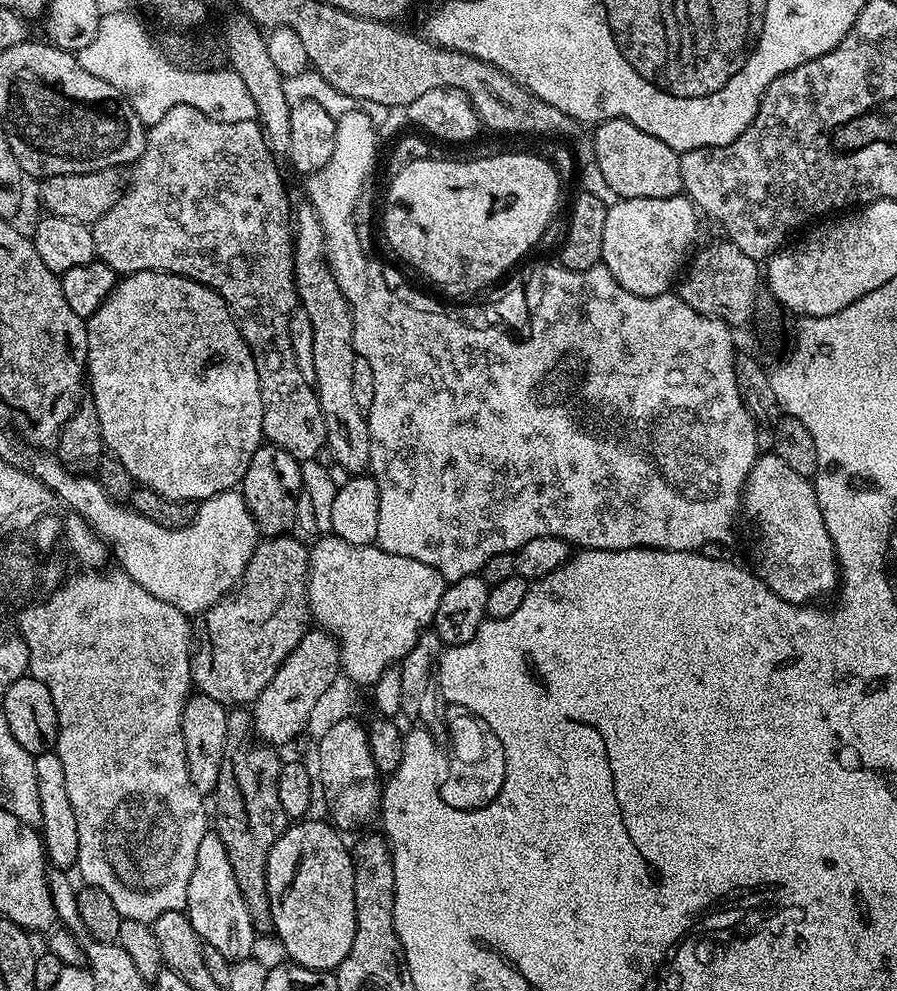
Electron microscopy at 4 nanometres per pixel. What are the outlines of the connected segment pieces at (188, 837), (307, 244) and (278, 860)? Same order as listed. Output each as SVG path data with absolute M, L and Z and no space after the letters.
M80 570L77 576L69 575L64 581L60 595L56 595L51 603L44 607L32 609L31 612L24 613L23 627L28 647L28 672L38 682L42 682L42 686L46 686L46 690L50 690L50 698L54 698L54 710L58 718L58 738L56 739L56 747L54 751L58 754L58 758L62 758L62 770L66 770L66 795L70 797L70 806L74 806L74 819L78 822L78 858L76 859L75 871L80 871L80 876L84 879L83 883L89 888L97 888L102 890L102 894L110 894L110 902L114 902L114 910L118 910L121 918L133 920L134 922L146 922L151 924L153 920L158 918L158 914L166 914L167 912L179 912L187 909L186 894L190 886L190 874L194 874L194 862L198 862L198 845L201 844L202 838L210 831L210 816L204 813L204 804L202 794L198 790L194 790L194 786L190 782L190 774L188 773L188 759L186 758L186 742L182 738L182 710L186 706L188 697L193 695L194 685L192 682L192 653L194 651L194 628L190 623L189 617L180 612L174 606L170 606L170 602L162 602L162 598L154 598L142 586L138 586L138 582L134 582L125 572L113 570Z
M301 204L301 208L299 205L294 212L292 257L296 275L296 295L310 318L310 324L314 326L314 391L322 406L322 418L328 431L326 448L329 453L332 451L331 459L346 466L348 472L364 474L369 471L372 462L372 439L365 409L357 406L354 394L350 391L354 362L357 358L352 341L352 311L330 270L328 257L324 255L322 222L318 222L318 214L311 204Z
M312 819L289 823L270 850L264 873L274 936L280 939L285 957L303 968L332 972L354 942L354 866L343 835L327 819Z

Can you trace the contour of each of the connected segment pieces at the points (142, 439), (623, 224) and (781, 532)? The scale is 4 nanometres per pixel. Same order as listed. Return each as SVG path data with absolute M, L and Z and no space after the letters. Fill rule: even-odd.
M134 272L117 279L114 290L108 295L106 302L102 302L102 306L98 306L98 310L94 310L94 314L87 317L86 323L88 326L88 366L86 369L86 380L90 385L90 398L98 410L98 422L102 426L102 438L104 439L105 449L111 455L116 456L118 462L122 462L122 466L126 466L126 470L130 470L133 481L137 485L154 490L171 500L199 502L209 500L211 496L217 496L223 492L233 491L243 481L246 470L250 466L250 458L254 458L254 454L262 447L264 427L262 426L262 394L260 393L260 383L258 382L258 370L254 366L252 351L246 346L246 342L238 330L236 321L232 319L232 313L228 311L224 299L214 290L210 290L205 284L199 284L185 276L175 276L169 272Z
M687 195L671 196L670 198L626 198L619 199L617 204L609 207L606 214L606 226L602 233L602 264L610 270L610 274L630 294L639 296L662 296L669 291L672 279L681 275L688 251L696 240L696 216L698 209Z
M775 451L757 455L748 481L744 485L742 502L743 519L752 523L752 532L756 535L756 576L767 588L774 590L778 598L791 604L811 605L819 596L827 592L835 593L840 583L840 566L836 562L834 542L830 538L830 530L826 530L826 522L822 518L822 510L818 506L816 485L811 479L797 474L791 466L786 466Z

